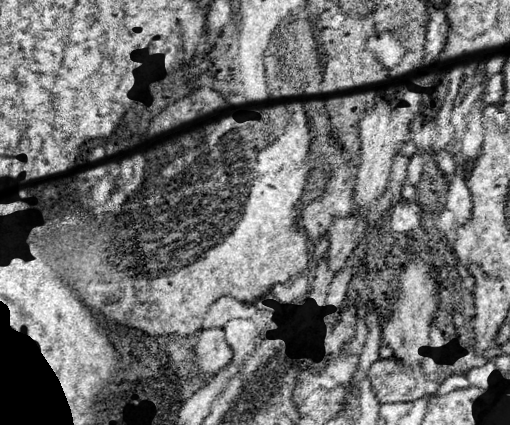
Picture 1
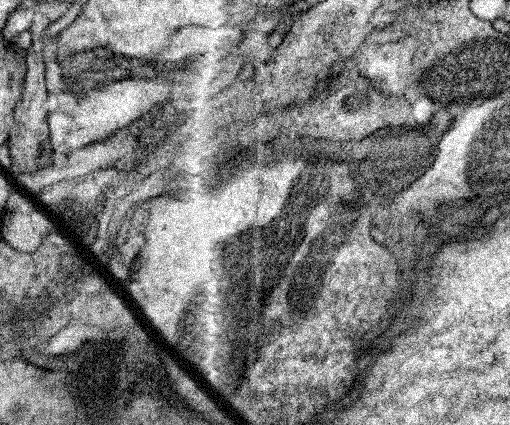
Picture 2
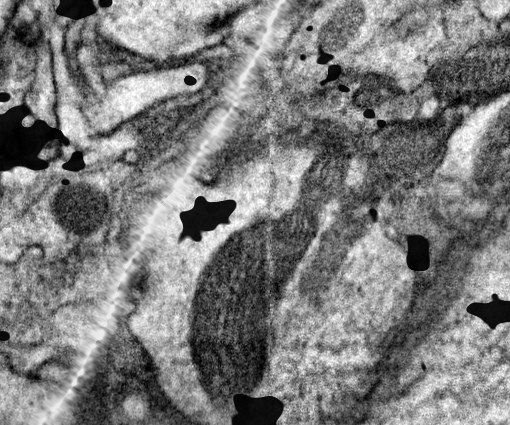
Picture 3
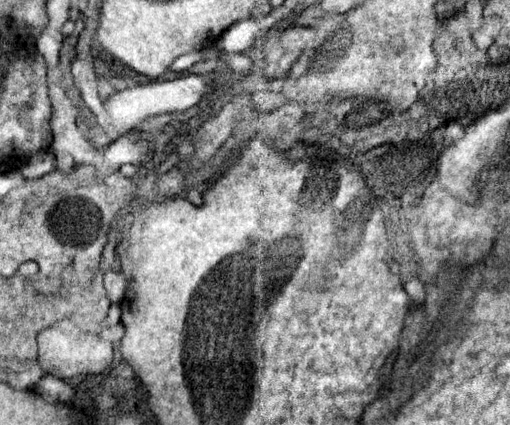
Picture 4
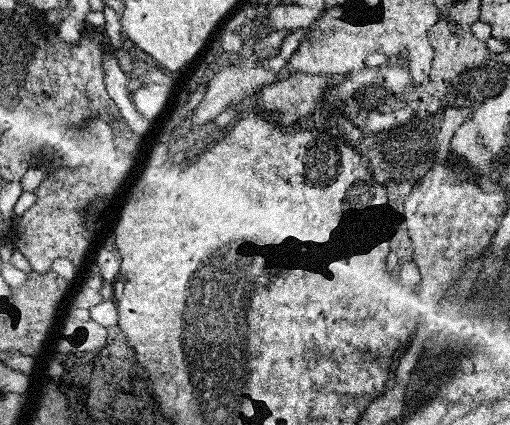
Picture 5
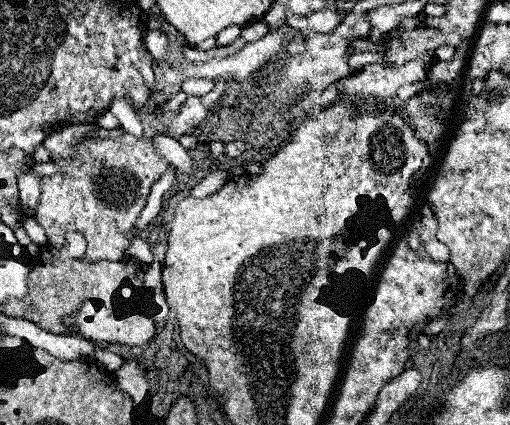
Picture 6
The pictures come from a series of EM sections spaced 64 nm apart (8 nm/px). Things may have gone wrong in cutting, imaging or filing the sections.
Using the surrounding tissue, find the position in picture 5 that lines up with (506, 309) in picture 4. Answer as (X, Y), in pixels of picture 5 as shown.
(505, 301)

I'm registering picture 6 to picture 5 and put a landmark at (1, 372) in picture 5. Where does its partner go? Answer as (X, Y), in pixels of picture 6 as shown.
(10, 340)

